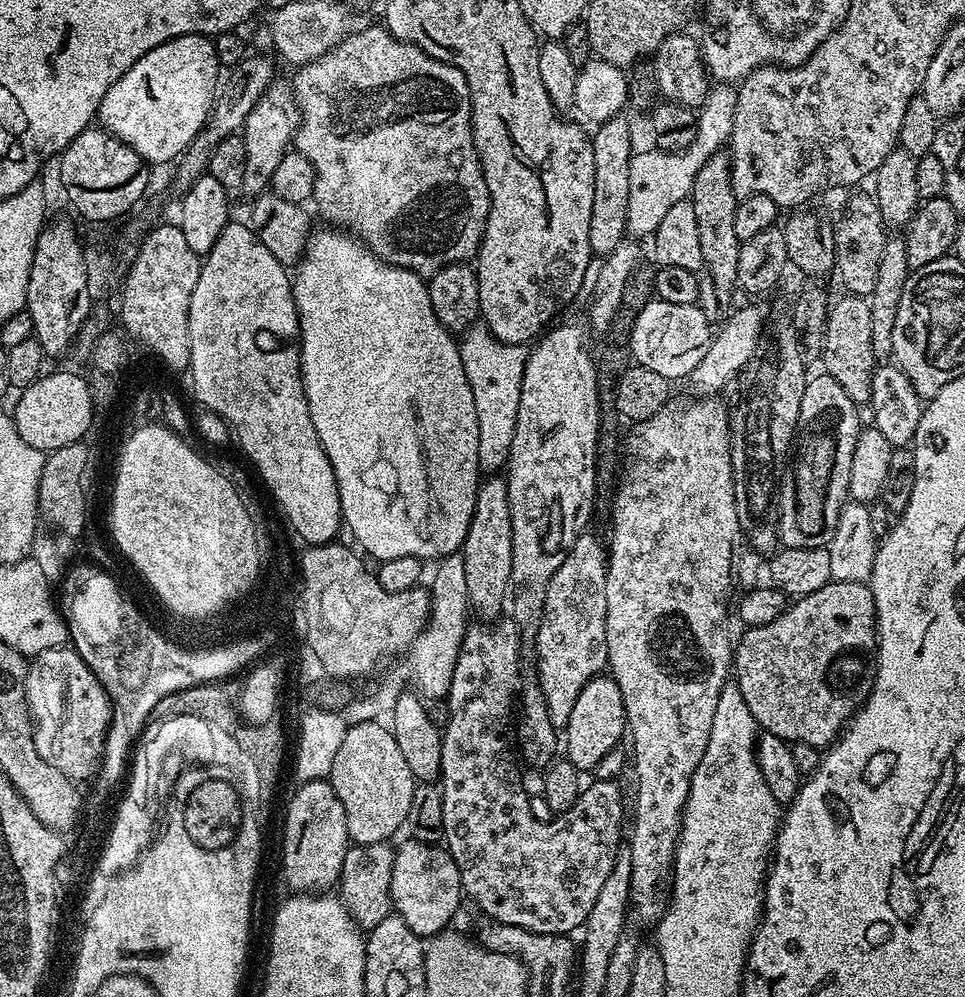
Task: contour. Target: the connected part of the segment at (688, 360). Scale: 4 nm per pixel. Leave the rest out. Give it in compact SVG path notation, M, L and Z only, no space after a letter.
M655 298L648 301L634 322L632 331L632 359L655 370L670 382L683 381L706 358L706 350L712 344L714 328L696 304L674 306L674 302L662 302Z

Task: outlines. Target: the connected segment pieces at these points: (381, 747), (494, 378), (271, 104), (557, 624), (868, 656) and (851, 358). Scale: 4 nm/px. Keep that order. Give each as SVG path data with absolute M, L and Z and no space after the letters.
M374 720L349 724L345 727L342 746L334 758L334 766L330 766L330 781L334 794L338 794L338 802L342 802L342 810L346 810L346 830L352 844L383 844L391 841L396 831L403 829L408 823L410 802L414 798L417 786L416 775L410 770L406 758L402 758L402 750L398 750L398 742L394 742L394 734Z
M477 322L467 329L459 346L466 378L470 382L470 394L474 394L474 410L478 414L478 462L485 473L496 474L507 465L508 456L512 453L514 430L518 422L518 402L522 398L526 352L519 344L503 344L501 340L494 338L494 334L483 322Z
M277 79L271 84L257 105L250 111L242 129L244 145L246 146L246 170L242 177L240 192L255 198L271 185L272 175L278 162L293 147L296 131L300 125L301 110L296 104L296 95L287 79Z
M591 534L579 536L568 552L568 557L558 566L558 570L550 578L550 586L546 590L546 606L542 614L540 629L534 641L536 647L536 672L538 683L546 710L550 714L550 722L557 730L563 729L570 718L570 710L574 710L574 702L578 702L578 694L582 694L582 686L596 676L601 675L608 666L608 647L606 646L606 574L608 561L605 545L600 545Z
M833 580L831 584L822 586L822 590L814 590L814 594L793 599L783 614L774 618L774 622L763 624L757 628L749 627L744 637L737 639L734 644L734 682L742 690L742 698L746 698L746 706L750 706L750 714L754 714L757 725L764 732L774 734L778 738L787 740L793 745L809 744L824 750L836 743L838 737L845 731L846 725L855 717L858 709L867 700L872 690L874 679L874 665L878 651L878 637L876 634L876 606L872 597L872 589L867 583L842 582Z
M841 295L841 300L831 305L828 310L828 325L825 332L825 344L822 351L823 371L850 394L857 406L864 406L871 398L872 376L878 361L874 354L874 337L870 331L870 306L863 296Z

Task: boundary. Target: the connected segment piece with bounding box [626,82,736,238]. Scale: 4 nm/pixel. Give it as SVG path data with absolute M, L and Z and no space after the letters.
M720 82L709 91L704 107L698 112L696 140L683 152L637 151L630 162L630 202L626 206L628 232L633 237L651 237L658 230L662 218L676 202L689 199L696 175L715 152L721 151L731 141L736 109L736 88L731 83Z

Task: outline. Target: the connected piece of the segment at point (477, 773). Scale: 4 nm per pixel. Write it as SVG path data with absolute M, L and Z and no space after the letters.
M500 618L495 622L476 622L469 627L468 632L465 634L464 644L461 647L461 653L458 654L457 665L454 668L453 681L450 682L450 688L448 695L446 697L446 704L448 704L448 725L445 723L442 728L442 735L440 741L442 742L442 766L440 767L440 778L438 781L438 787L440 793L442 794L442 822L444 823L444 839L443 843L446 845L448 852L454 858L454 862L458 866L458 874L460 875L460 887L462 889L463 895L468 896L481 908L482 911L488 915L487 919L489 921L498 923L498 924L509 924L510 926L518 926L519 928L525 928L531 932L539 932L541 936L563 936L565 934L572 934L572 931L583 929L584 924L587 922L587 916L590 914L590 910L594 908L594 902L598 899L598 894L602 893L602 886L605 885L606 878L609 878L611 870L614 868L615 859L618 858L618 852L621 845L625 843L626 840L626 812L624 816L624 792L615 784L612 780L596 780L592 785L585 787L581 791L580 797L574 802L574 806L571 810L566 813L557 815L555 819L552 819L545 824L534 818L534 815L530 812L530 806L528 805L529 793L524 793L524 788L519 784L518 781L512 777L512 752L514 756L514 748L508 745L508 740L504 736L513 735L514 728L514 705L518 700L518 689L521 687L522 679L520 680L520 647L522 647L522 641L520 638L520 631L518 626L512 621L511 618Z

